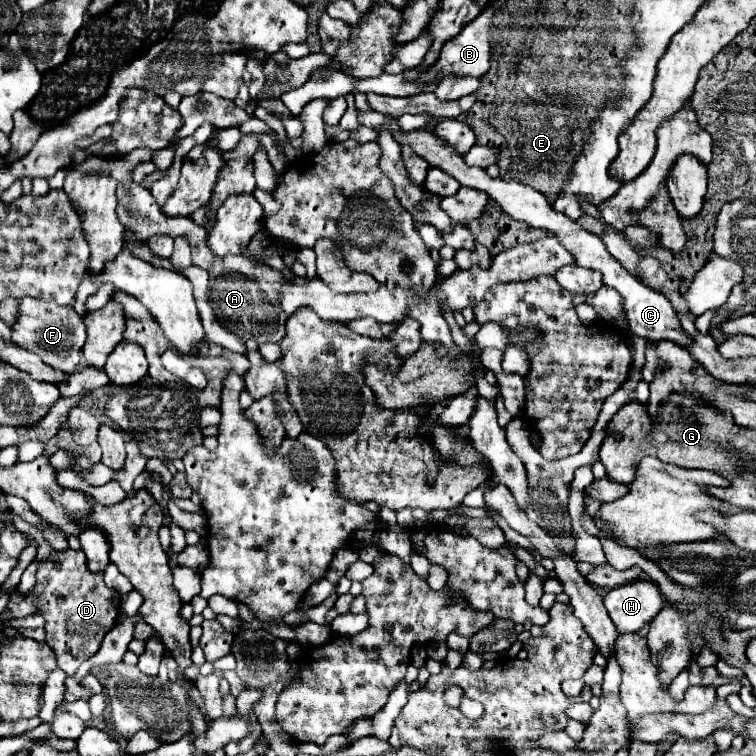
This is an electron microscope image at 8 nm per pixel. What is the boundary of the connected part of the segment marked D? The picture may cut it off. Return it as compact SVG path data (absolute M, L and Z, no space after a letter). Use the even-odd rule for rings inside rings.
M68 548L46 560L40 560L36 586L28 596L20 596L14 590L4 612L10 614L10 618L24 618L34 612L42 614L46 618L46 644L54 650L58 666L68 676L74 676L78 666L98 652L102 638L116 624L120 614L120 596L104 584L102 574L92 574L90 570L70 570L68 578L62 576L62 562L86 562L86 556L82 550L74 552ZM62 622L68 622L72 628L62 628Z

